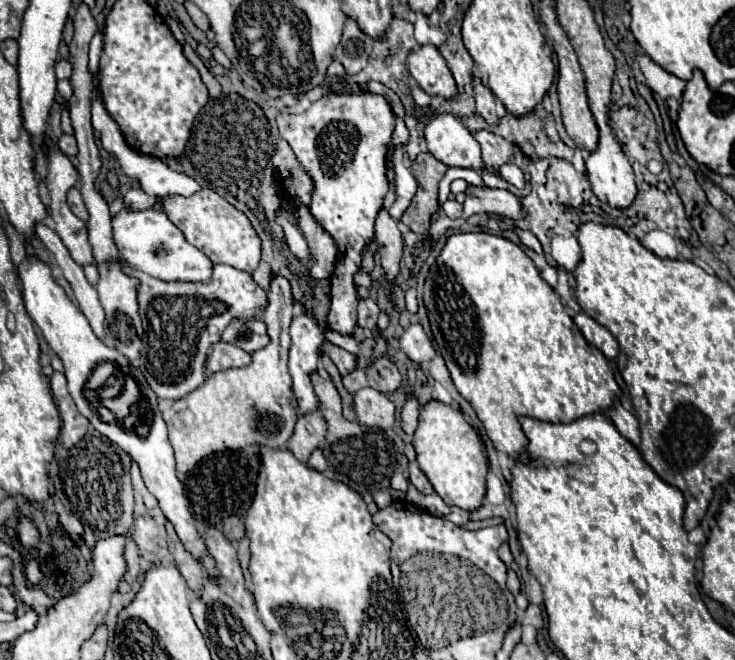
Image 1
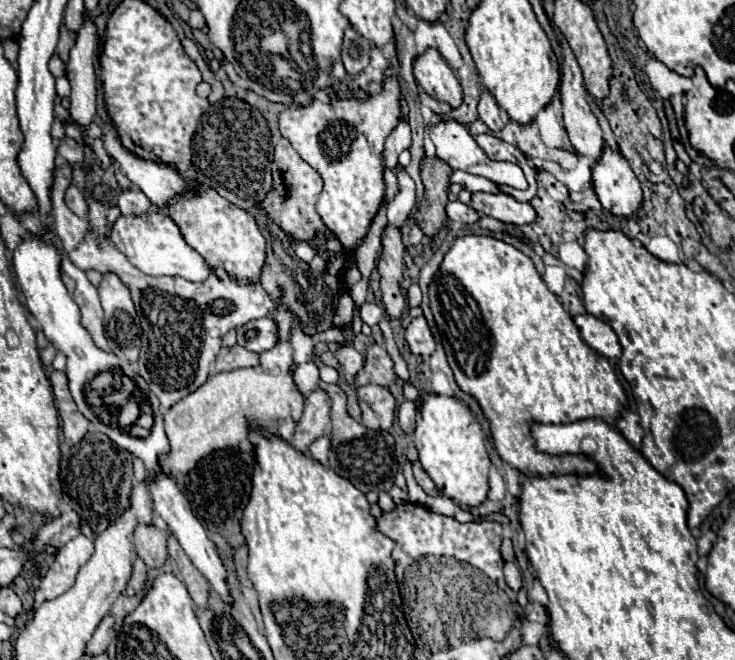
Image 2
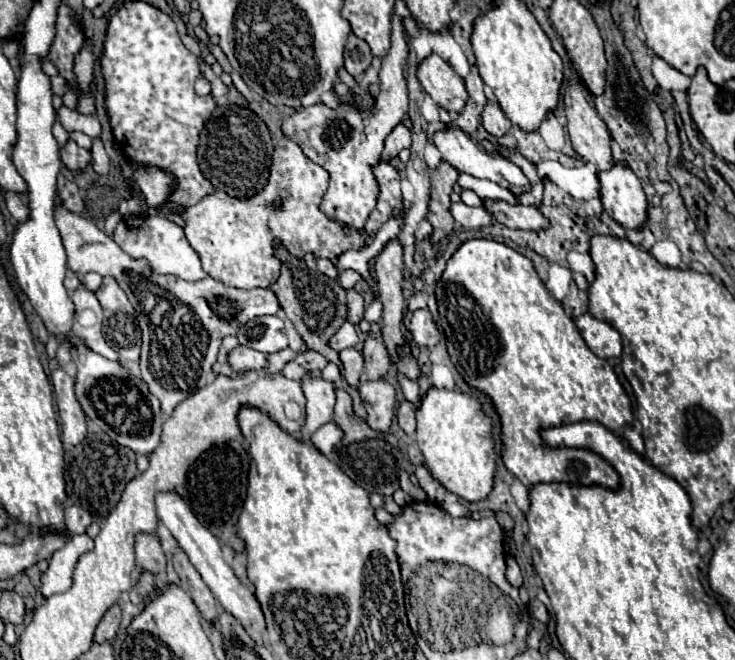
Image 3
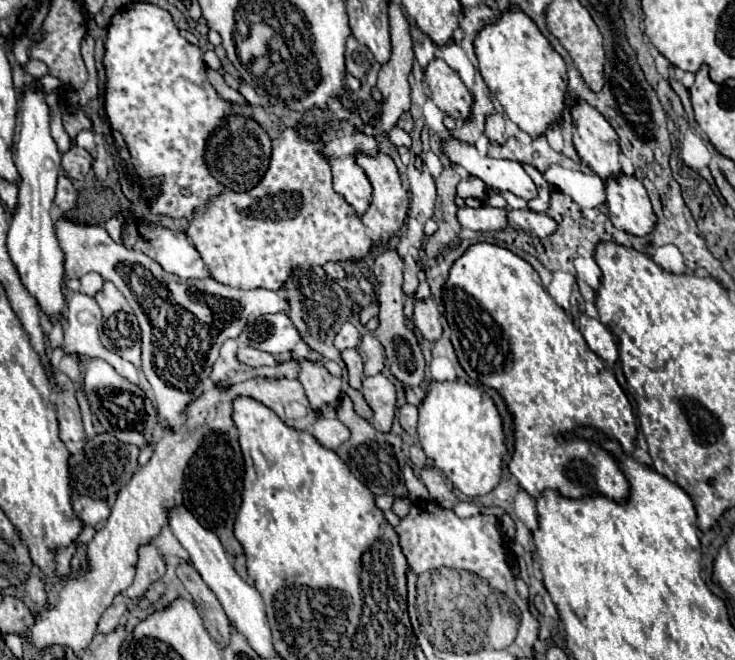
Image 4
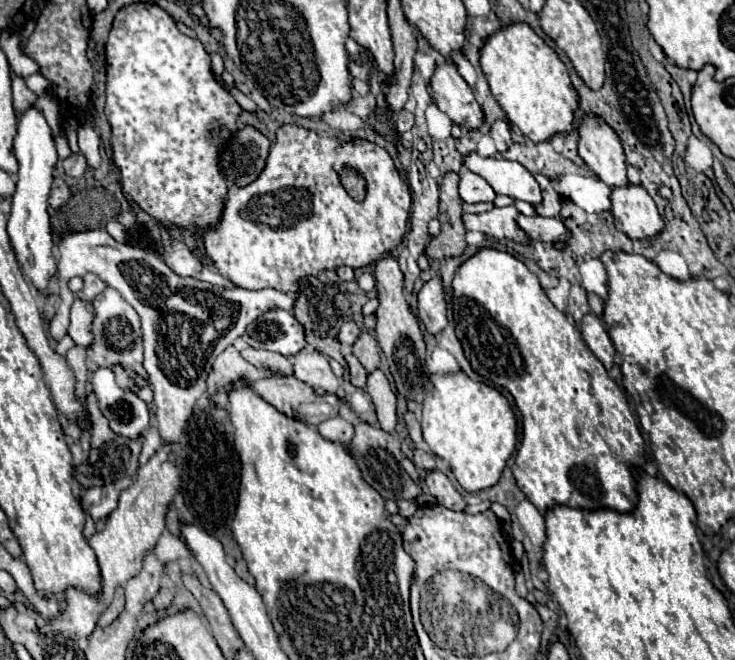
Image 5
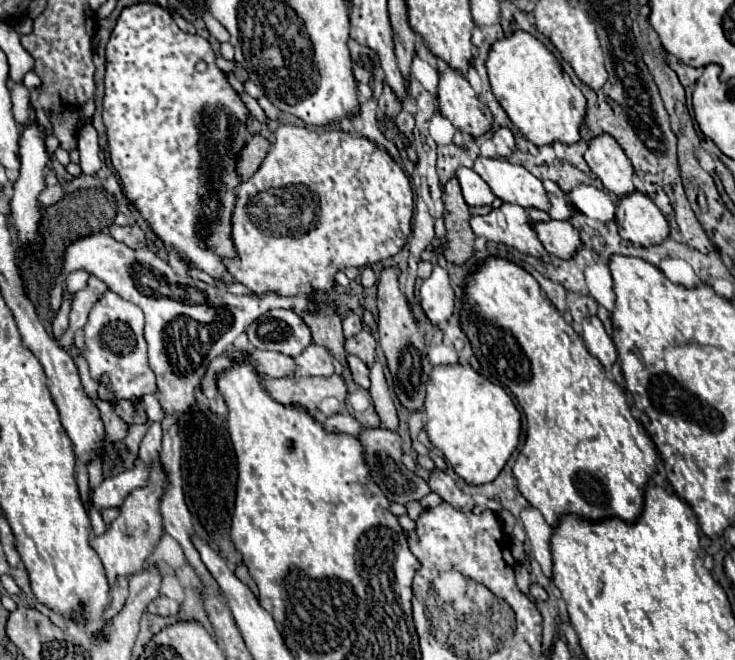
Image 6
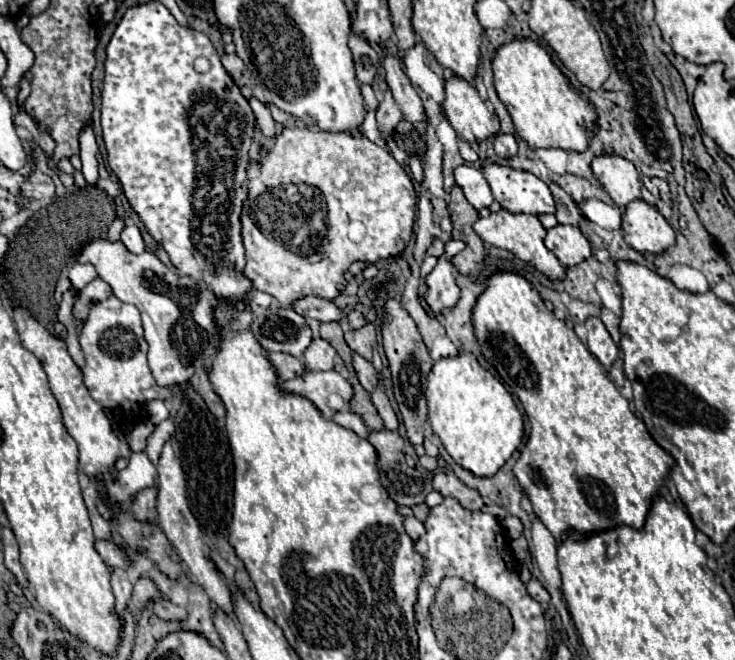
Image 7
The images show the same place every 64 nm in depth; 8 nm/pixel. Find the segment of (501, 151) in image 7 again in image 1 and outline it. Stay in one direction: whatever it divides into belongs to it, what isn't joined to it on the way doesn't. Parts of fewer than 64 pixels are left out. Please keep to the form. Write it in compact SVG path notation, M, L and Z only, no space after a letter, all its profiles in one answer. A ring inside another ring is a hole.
M472 78L472 90L476 98L476 112L488 120L488 124L496 124L498 114L496 114L496 96L482 84L480 78Z

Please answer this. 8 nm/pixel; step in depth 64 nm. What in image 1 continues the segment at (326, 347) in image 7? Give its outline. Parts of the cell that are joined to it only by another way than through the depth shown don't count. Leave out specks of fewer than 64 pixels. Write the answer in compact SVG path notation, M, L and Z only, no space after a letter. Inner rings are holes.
M316 410L316 412L308 414L308 416L302 416L296 422L296 430L294 430L292 438L288 440L288 450L300 462L306 462L310 458L310 454L324 442L324 436L326 436L324 418Z

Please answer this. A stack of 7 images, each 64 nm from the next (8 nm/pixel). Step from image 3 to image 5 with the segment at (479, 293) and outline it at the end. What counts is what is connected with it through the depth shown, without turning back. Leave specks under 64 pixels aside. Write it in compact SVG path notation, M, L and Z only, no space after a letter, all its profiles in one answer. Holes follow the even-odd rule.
M480 248L456 270L450 302L456 338L472 370L480 378L512 394L522 416L522 442L516 452L512 474L526 498L542 514L556 504L630 512L638 500L632 468L642 466L644 438L626 396L608 376L604 364L590 352L580 330L550 302L538 276L508 252Z

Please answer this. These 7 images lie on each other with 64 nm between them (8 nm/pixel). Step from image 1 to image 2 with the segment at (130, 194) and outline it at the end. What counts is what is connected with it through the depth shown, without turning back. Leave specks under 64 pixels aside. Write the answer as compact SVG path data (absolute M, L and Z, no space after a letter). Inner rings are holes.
M132 188L120 194L118 198L118 208L122 210L124 216L132 216L132 214L144 214L152 208L152 202L144 196L144 192Z

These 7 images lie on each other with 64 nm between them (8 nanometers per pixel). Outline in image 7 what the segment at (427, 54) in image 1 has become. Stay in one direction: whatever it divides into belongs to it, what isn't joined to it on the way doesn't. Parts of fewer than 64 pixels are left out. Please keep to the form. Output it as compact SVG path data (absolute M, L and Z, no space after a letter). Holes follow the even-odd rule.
M450 76L446 80L442 108L444 108L446 120L458 132L458 136L462 136L464 140L470 140L470 144L478 144L478 142L472 142L472 140L486 140L488 136L492 136L492 134L496 134L500 130L496 114L486 108L484 100L478 96L476 88L470 82L466 82L464 78L460 78L460 76Z

